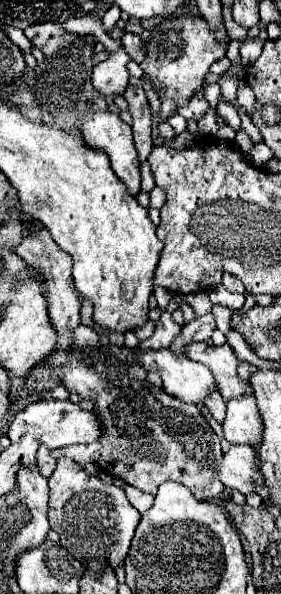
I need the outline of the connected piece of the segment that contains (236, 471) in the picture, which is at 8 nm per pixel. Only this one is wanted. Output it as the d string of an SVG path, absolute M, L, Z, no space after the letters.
M235 444L229 448L229 452L223 454L219 466L217 466L217 476L223 480L227 488L239 490L241 494L249 494L255 490L255 482L263 482L263 474L255 468L253 462L255 454L251 446L245 444Z

